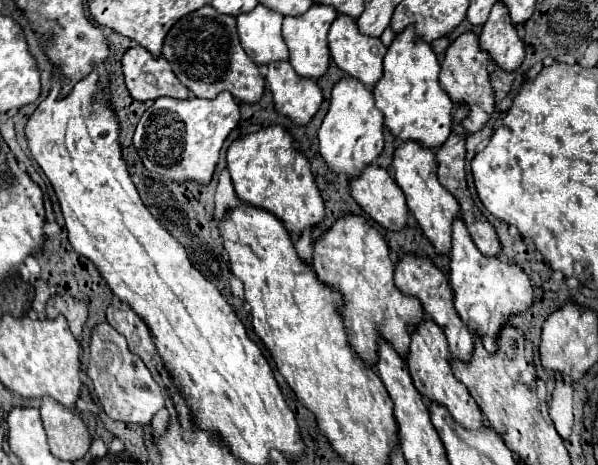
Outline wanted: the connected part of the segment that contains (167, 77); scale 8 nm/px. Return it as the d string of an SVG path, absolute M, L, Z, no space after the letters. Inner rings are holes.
M142 46L130 48L122 58L126 86L136 100L156 100L160 96L188 98L188 88L176 78L164 56L154 58Z

